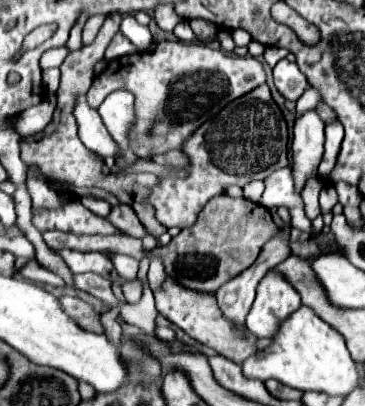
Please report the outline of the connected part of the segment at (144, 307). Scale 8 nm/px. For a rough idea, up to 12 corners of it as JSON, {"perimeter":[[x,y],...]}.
{"perimeter":[[150,260],[140,261],[137,278],[143,282],[142,300],[122,306],[122,320],[138,326],[150,338],[156,328],[154,294],[147,273]]}

